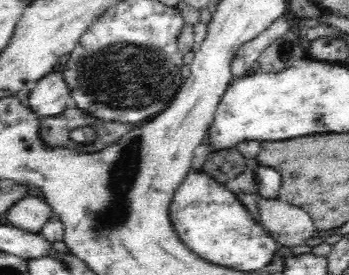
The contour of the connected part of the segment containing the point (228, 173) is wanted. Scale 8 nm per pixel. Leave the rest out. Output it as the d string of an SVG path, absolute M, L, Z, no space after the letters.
M234 148L214 151L207 155L202 172L220 184L233 186L236 177L248 169L247 161L246 157Z

